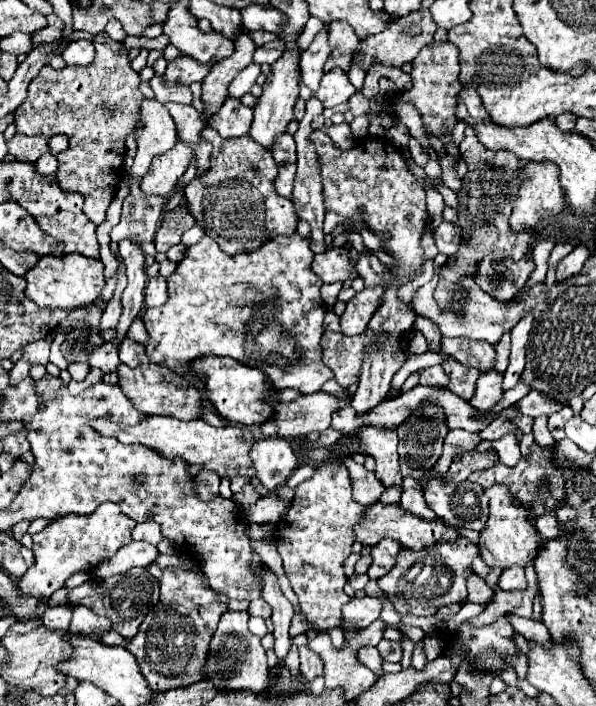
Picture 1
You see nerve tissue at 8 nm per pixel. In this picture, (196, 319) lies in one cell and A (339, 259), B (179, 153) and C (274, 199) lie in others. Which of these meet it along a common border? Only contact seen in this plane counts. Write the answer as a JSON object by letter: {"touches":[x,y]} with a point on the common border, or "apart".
{"A":{"touches":[315,272]},"B":"apart","C":{"touches":[246,251]}}

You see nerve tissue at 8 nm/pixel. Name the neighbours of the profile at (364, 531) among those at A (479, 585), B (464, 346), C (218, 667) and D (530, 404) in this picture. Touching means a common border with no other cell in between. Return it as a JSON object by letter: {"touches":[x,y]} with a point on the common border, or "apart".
{"A":"apart","B":"apart","C":"apart","D":"apart"}

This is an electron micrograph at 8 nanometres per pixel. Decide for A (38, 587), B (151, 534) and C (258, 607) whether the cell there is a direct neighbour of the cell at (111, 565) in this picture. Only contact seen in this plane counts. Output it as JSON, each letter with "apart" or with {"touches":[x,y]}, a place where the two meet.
{"A":{"touches":[110,556]},"B":{"touches":[145,541]},"C":"apart"}

